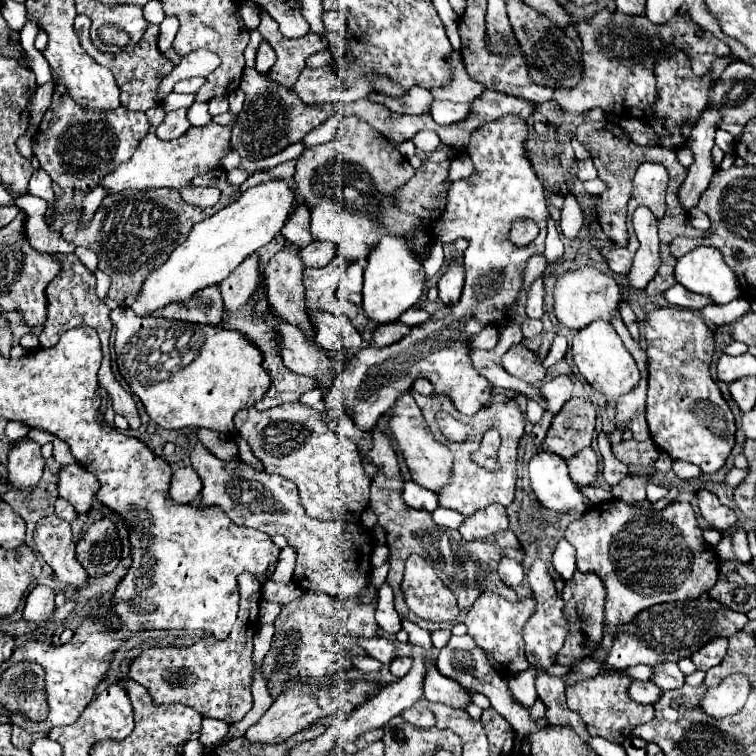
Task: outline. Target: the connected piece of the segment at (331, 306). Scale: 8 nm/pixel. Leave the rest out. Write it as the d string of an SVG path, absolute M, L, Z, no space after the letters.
M336 256L330 264L316 270L304 270L304 288L306 288L306 312L324 310L324 312L336 312L340 314L340 302L336 298L336 288L342 276L342 270L348 266L348 262L340 256Z

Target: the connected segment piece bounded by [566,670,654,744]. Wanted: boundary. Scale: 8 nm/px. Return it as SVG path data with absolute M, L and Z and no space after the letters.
M612 670L612 672L598 674L594 678L588 678L580 684L568 686L566 688L568 708L580 714L580 718L588 726L590 736L600 736L610 742L622 744L636 726L646 724L654 718L654 708L638 708L638 702L630 700L630 696L628 696L630 682L632 682L630 676L626 676L620 670Z

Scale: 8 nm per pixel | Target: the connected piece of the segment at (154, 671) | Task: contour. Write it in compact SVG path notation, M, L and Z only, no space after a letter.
M250 572L238 576L240 612L226 640L202 638L190 648L150 648L130 666L132 680L146 686L154 704L184 704L204 718L238 722L252 708L252 638L258 626L262 586Z

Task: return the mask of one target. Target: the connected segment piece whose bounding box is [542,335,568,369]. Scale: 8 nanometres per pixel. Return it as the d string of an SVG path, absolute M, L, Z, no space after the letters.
M556 335L547 357L544 359L543 366L548 369L560 359L564 358L568 350L568 342L562 336Z

